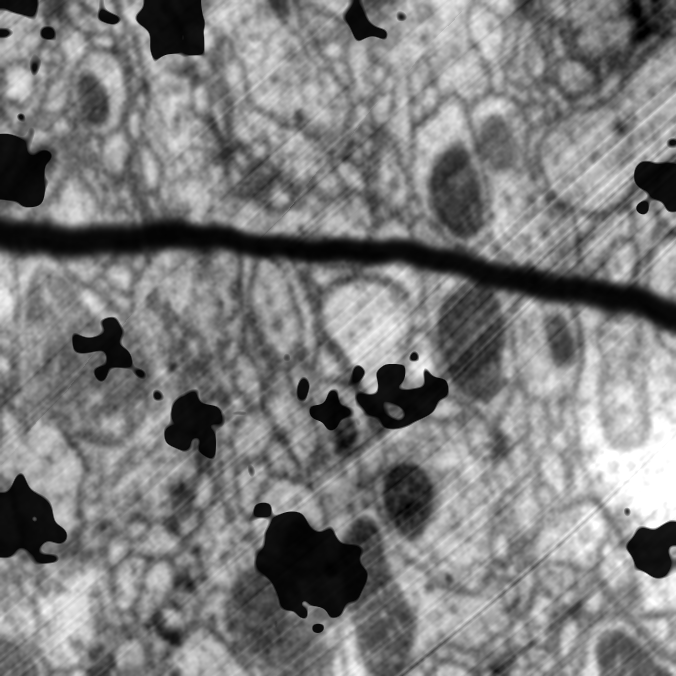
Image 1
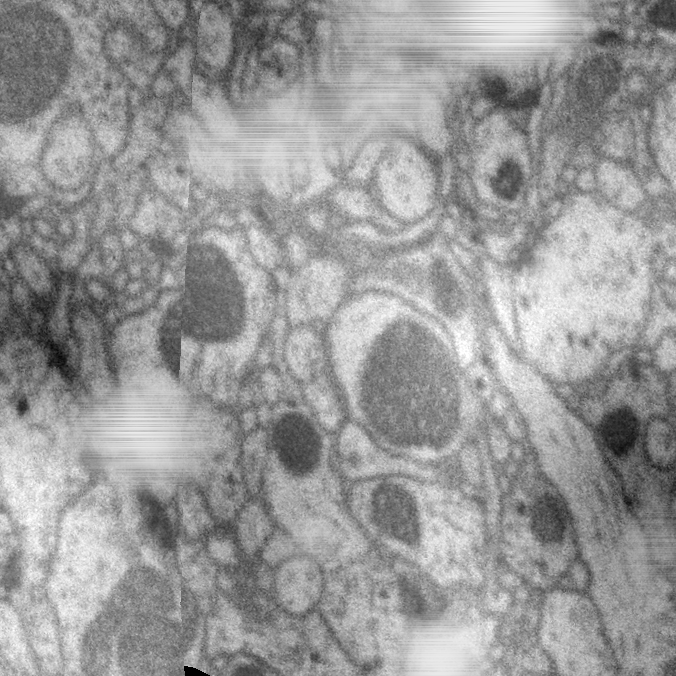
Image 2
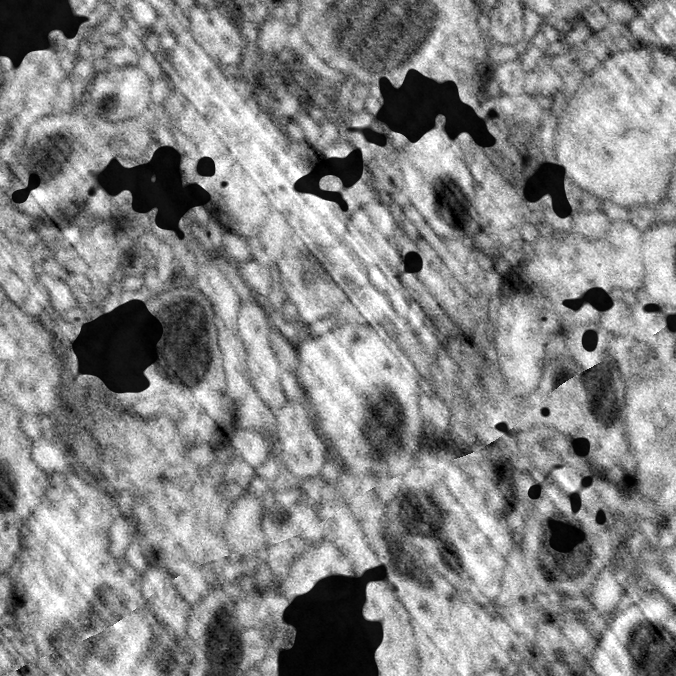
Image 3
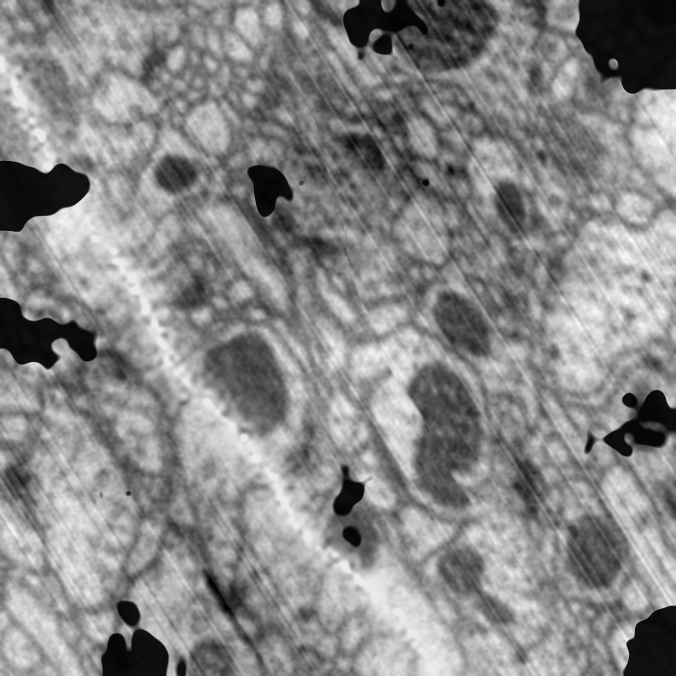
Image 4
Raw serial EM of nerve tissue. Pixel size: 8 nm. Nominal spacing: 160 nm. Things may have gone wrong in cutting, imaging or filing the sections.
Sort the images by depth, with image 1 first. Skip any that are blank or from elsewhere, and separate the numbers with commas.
1, 3, 4, 2

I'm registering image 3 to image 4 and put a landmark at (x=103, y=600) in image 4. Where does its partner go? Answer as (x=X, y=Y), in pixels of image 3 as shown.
(x=12, y=554)

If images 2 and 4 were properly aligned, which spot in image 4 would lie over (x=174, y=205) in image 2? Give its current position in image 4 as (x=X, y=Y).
(x=194, y=268)

